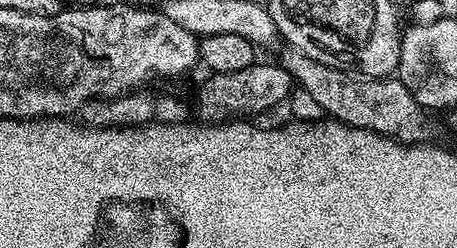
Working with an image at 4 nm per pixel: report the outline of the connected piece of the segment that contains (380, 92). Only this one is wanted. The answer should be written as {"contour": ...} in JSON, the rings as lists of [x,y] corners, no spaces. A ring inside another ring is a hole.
{"contour":[[[285,46],[283,50],[284,52],[278,56],[281,66],[292,74],[293,80],[299,86],[300,83],[304,86],[305,93],[324,110],[321,112],[325,116],[351,127],[370,129],[379,135],[388,135],[400,143],[431,144],[435,140],[432,139],[436,135],[436,127],[432,124],[433,116],[420,106],[399,77],[357,77],[342,67],[322,65],[322,61],[306,57],[306,53],[302,53],[296,47]]]}

